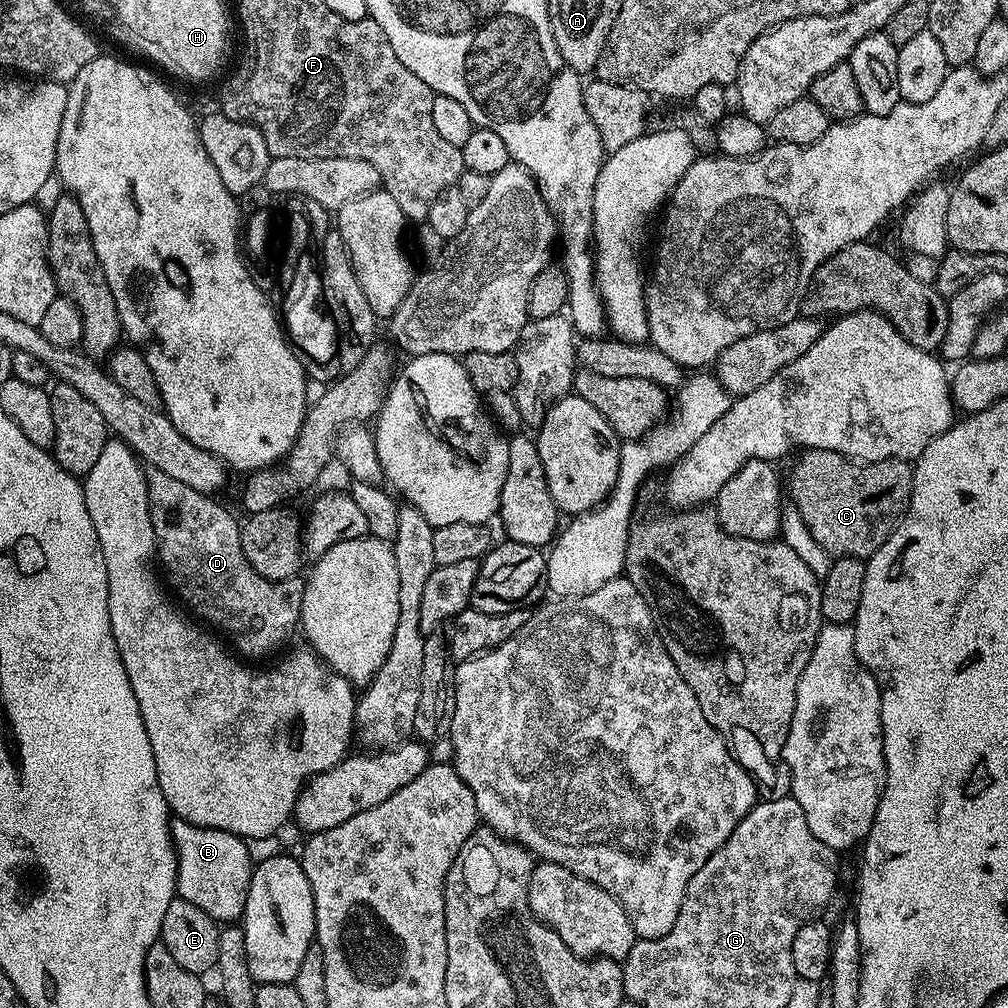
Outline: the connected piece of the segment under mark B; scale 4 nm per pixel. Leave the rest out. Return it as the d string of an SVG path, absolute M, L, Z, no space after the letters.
M173 819L172 847L176 850L176 895L194 902L218 922L236 922L243 917L246 894L250 890L254 859L248 853L249 841L226 830L194 826Z

